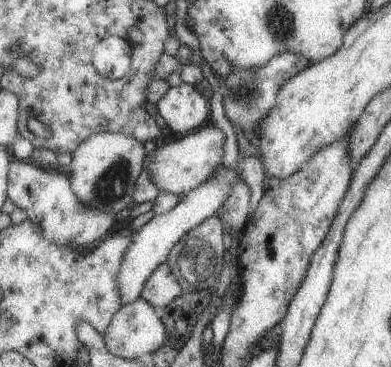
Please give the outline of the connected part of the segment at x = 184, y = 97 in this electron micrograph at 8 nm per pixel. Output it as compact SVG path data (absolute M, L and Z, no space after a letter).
M187 83L170 87L157 106L167 129L181 134L204 126L211 112L207 100Z

